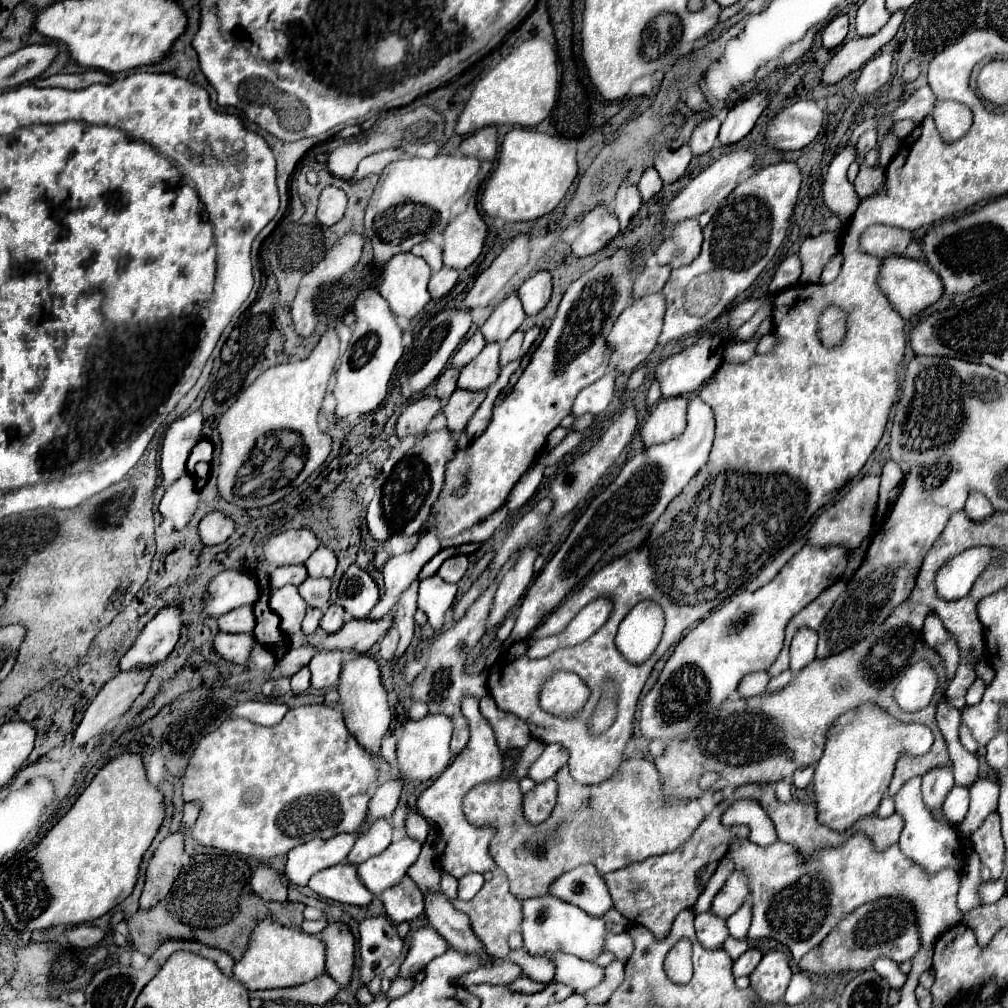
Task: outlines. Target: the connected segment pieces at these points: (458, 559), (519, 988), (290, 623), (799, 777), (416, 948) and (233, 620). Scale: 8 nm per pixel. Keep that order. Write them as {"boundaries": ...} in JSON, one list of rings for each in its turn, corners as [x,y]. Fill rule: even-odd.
{"boundaries":[[[[456,554],[456,556],[450,556],[444,560],[444,564],[440,566],[438,574],[446,580],[446,582],[458,582],[464,572],[468,570],[468,556],[464,554]]],[[[520,976],[518,980],[514,980],[512,984],[510,984],[510,988],[514,988],[516,992],[526,992],[526,994],[534,994],[534,992],[540,992],[542,988],[546,988],[548,984],[542,984],[542,982],[534,982],[534,980],[530,980],[530,978],[524,978],[524,976]]],[[[296,586],[272,590],[270,608],[280,616],[280,628],[286,634],[298,634],[300,622],[306,614],[306,602],[300,598]]],[[[808,766],[808,768],[802,768],[802,770],[794,772],[794,776],[792,776],[794,786],[796,788],[806,788],[812,782],[812,774],[814,774],[814,766]]],[[[428,926],[412,932],[412,936],[406,942],[408,942],[408,954],[400,966],[398,972],[400,978],[414,978],[430,960],[434,960],[448,948],[446,940]]],[[[252,606],[246,608],[236,608],[228,614],[222,614],[218,618],[218,628],[220,632],[252,632],[256,626],[256,618],[252,612]]]]}

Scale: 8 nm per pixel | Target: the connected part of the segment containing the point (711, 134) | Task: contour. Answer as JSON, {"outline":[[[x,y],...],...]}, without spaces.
{"outline":[[[716,116],[702,120],[702,122],[694,128],[692,138],[690,138],[690,148],[692,148],[692,152],[694,152],[696,156],[708,152],[708,150],[714,146],[714,142],[716,142],[716,138],[718,138],[718,128],[720,128],[720,120],[718,120]]]}

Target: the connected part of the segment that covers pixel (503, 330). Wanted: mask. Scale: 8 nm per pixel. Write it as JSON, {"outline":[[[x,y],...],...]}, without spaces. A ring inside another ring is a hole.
{"outline":[[[510,294],[508,298],[504,298],[494,312],[490,314],[490,318],[482,324],[480,332],[484,334],[486,342],[506,342],[510,338],[512,332],[518,330],[518,326],[522,324],[522,320],[526,318],[522,302],[518,300],[518,294]]]}

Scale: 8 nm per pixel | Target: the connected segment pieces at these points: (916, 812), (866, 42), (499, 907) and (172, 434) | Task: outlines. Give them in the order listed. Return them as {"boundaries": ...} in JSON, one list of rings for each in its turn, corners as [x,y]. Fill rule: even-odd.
{"boundaries":[[[[910,778],[902,788],[900,792],[894,796],[894,802],[896,802],[896,812],[904,818],[904,830],[900,834],[900,850],[910,858],[914,860],[916,864],[924,866],[928,872],[938,872],[940,868],[946,868],[946,866],[952,866],[952,868],[960,868],[962,866],[962,858],[964,852],[962,849],[962,838],[960,834],[954,830],[954,826],[948,826],[948,824],[942,824],[942,822],[936,822],[930,814],[930,810],[924,806],[922,802],[922,796],[920,796],[920,778]]],[[[894,12],[890,22],[882,30],[878,30],[874,36],[862,36],[862,38],[858,36],[858,38],[852,38],[850,42],[846,42],[826,64],[822,82],[836,84],[850,72],[858,70],[862,64],[866,64],[878,50],[882,50],[896,36],[896,32],[904,20],[904,14],[906,12]]],[[[494,870],[494,878],[490,882],[484,882],[484,888],[468,902],[462,900],[452,900],[452,906],[458,912],[464,912],[470,918],[470,926],[476,934],[476,938],[482,942],[484,950],[494,956],[494,958],[506,958],[510,948],[506,944],[506,938],[510,932],[516,932],[520,928],[520,920],[522,920],[522,902],[518,902],[510,890],[508,890],[508,880],[504,876],[502,870]]],[[[200,410],[178,418],[170,424],[164,444],[162,444],[162,486],[168,488],[178,480],[182,474],[186,474],[186,460],[190,450],[196,442],[200,442],[200,430],[202,430],[202,414]]]]}

